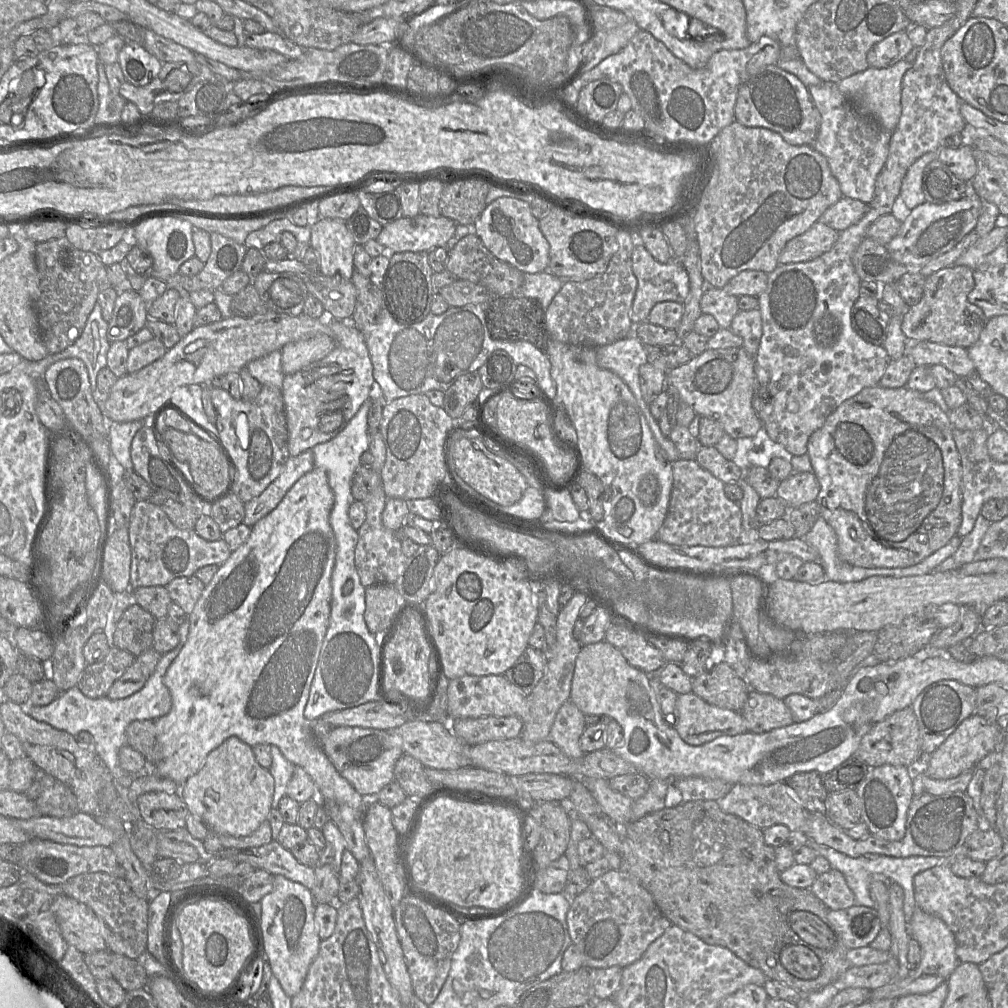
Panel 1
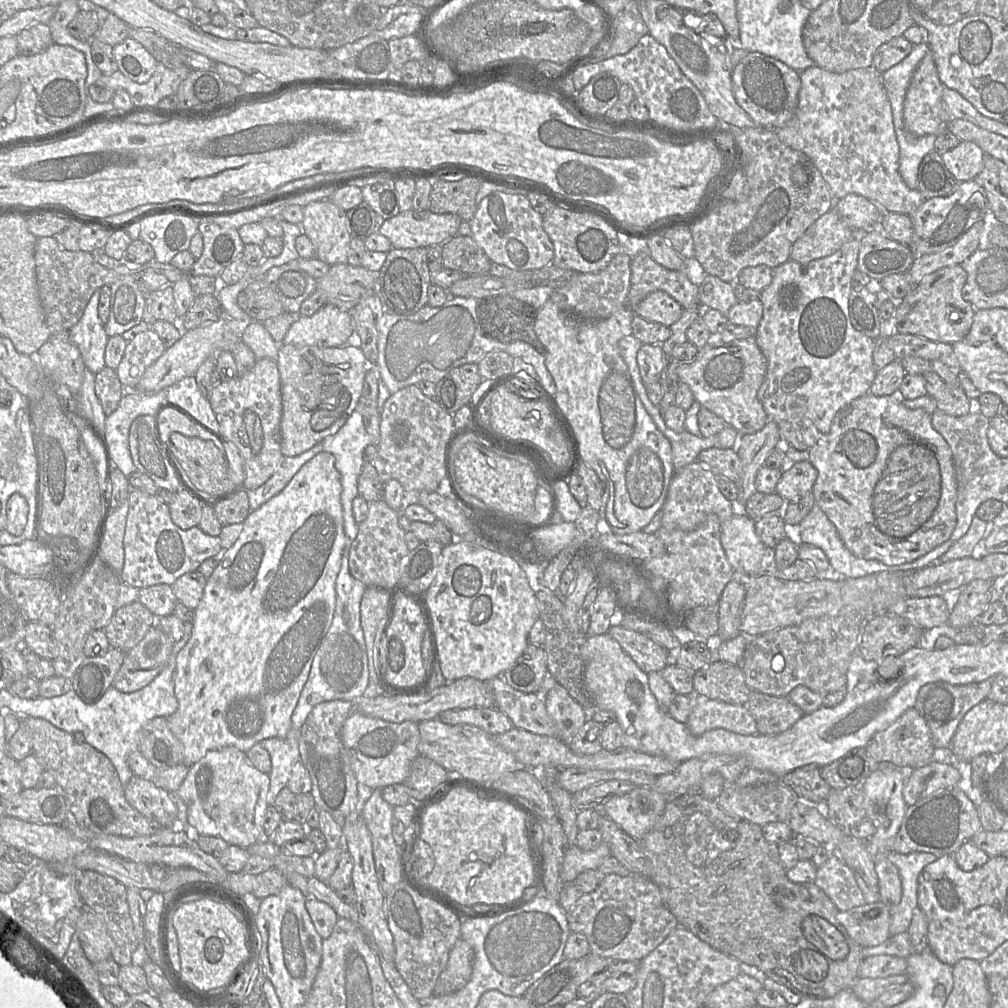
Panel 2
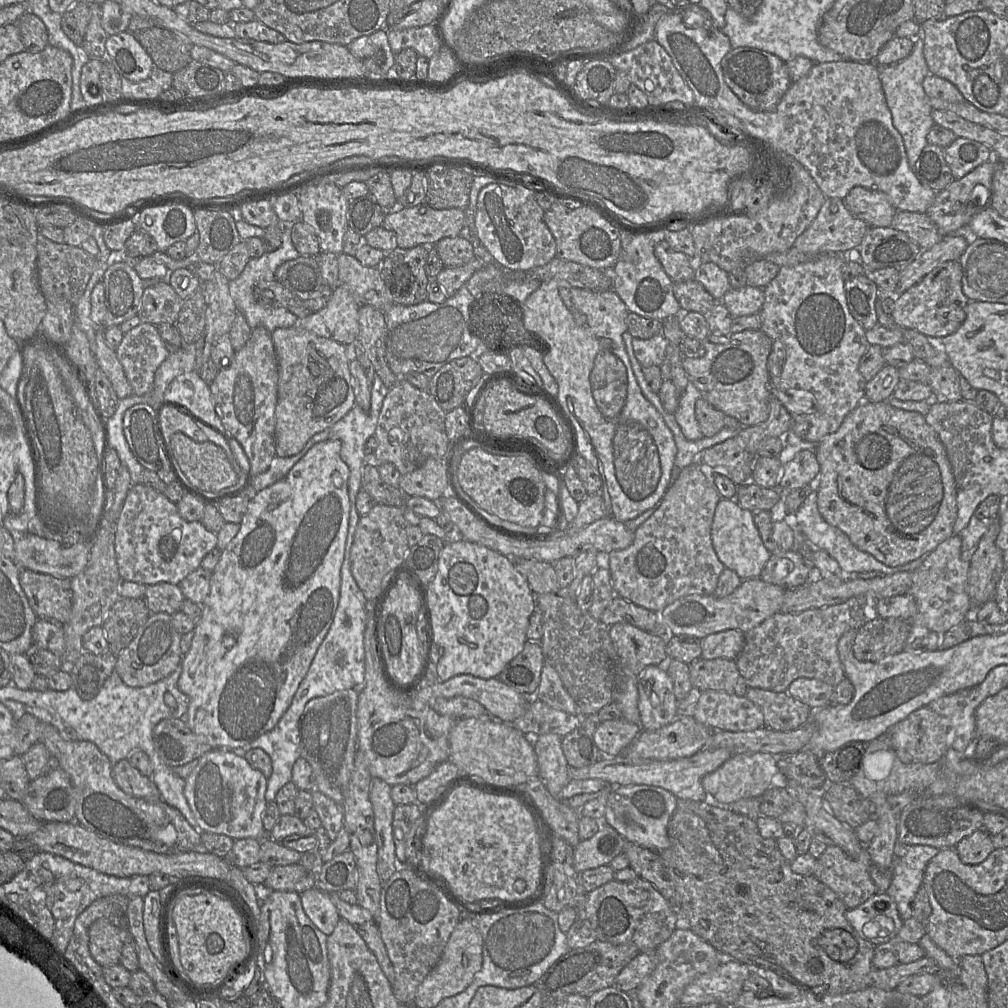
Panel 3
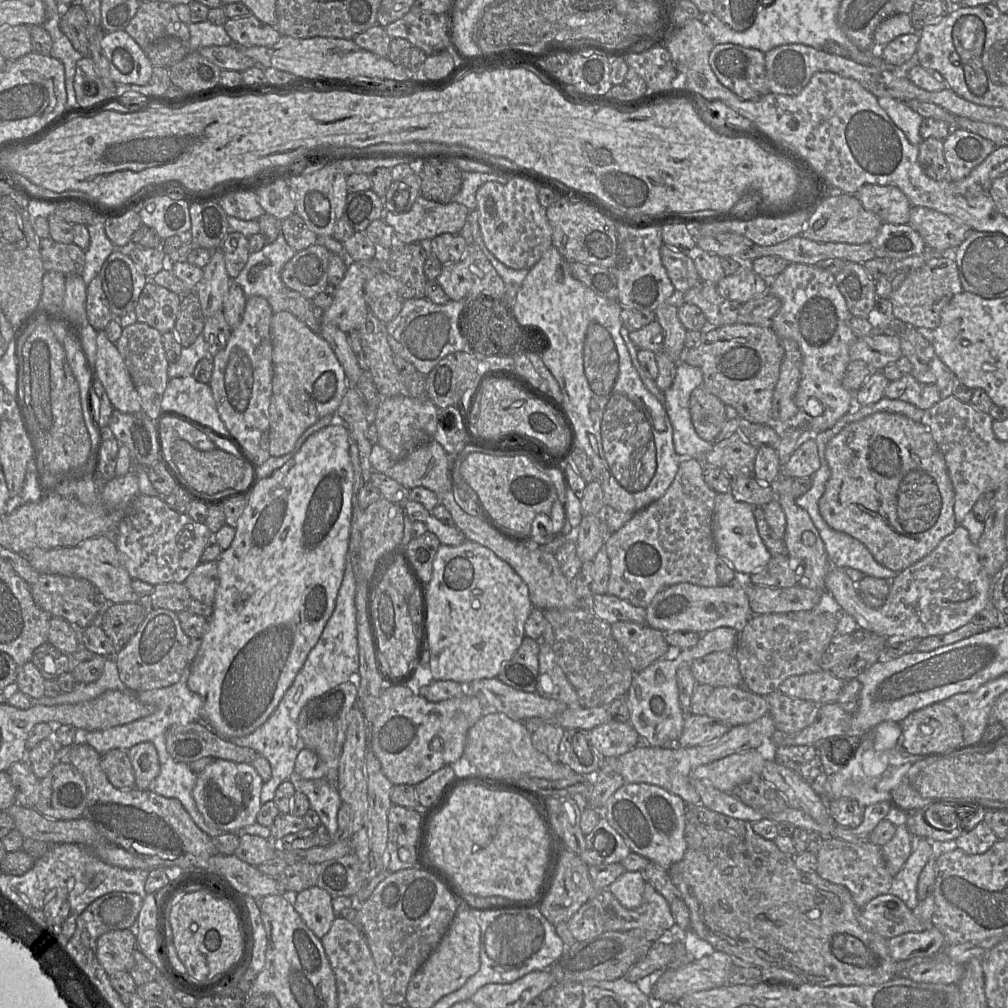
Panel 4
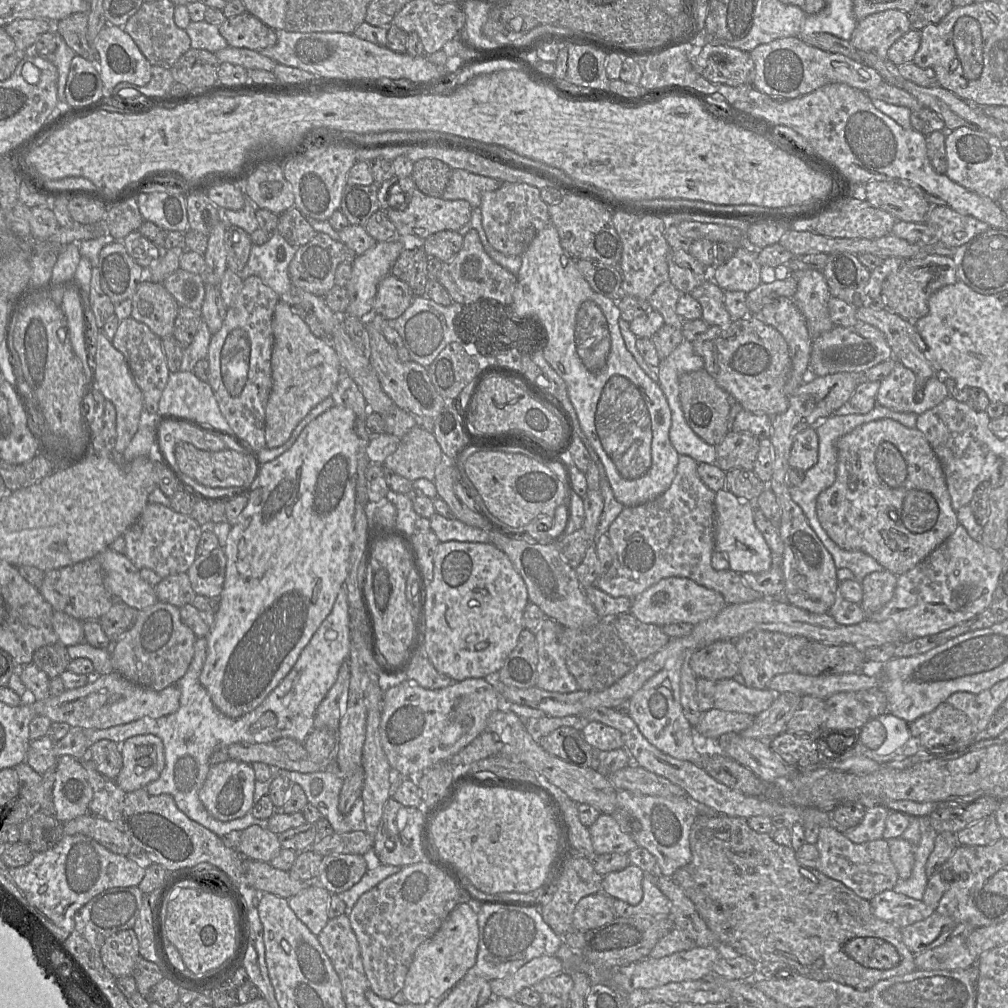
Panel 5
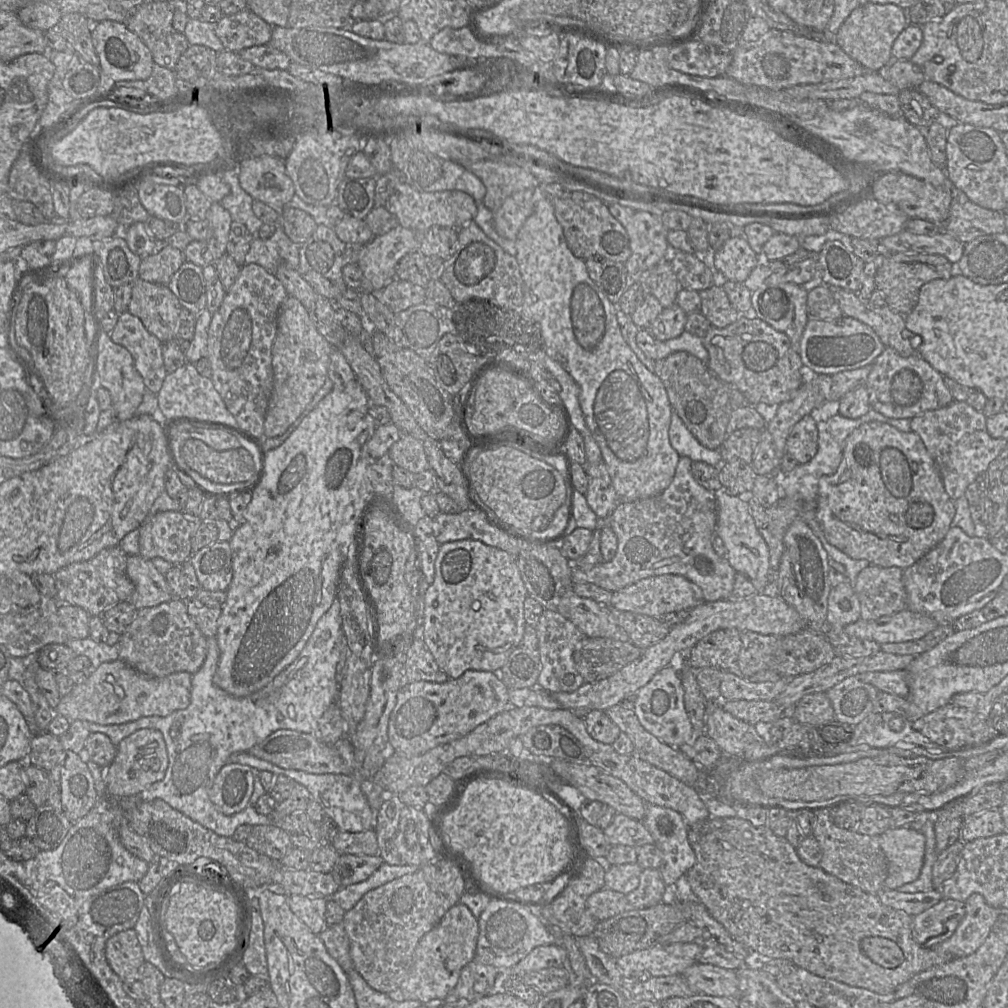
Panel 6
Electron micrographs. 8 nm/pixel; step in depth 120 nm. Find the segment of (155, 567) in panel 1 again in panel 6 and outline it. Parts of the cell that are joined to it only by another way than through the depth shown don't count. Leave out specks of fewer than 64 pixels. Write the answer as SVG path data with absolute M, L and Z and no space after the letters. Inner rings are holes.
M165 511L149 516L139 529L139 555L160 557L173 565L189 561L191 539L201 520L180 511Z

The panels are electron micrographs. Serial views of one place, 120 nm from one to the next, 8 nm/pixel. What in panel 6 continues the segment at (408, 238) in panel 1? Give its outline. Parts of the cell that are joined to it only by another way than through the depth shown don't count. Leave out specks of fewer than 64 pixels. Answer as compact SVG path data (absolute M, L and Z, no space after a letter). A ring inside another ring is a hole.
M400 180L396 191L388 198L385 207L397 217L399 225L423 235L432 227L461 228L474 220L477 215L477 205L478 203L472 196L462 191L418 191L405 181Z

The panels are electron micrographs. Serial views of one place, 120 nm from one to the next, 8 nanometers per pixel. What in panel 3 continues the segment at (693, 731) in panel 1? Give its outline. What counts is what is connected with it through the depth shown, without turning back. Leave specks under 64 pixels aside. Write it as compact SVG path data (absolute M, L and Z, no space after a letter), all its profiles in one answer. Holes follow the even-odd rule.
M701 691L693 717L712 730L723 732L753 731L764 727L760 708L746 696L723 691Z

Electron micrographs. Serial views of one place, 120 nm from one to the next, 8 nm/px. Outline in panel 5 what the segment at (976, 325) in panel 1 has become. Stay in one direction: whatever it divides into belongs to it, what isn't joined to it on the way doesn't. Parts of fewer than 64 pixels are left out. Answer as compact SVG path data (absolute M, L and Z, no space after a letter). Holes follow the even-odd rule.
M927 255L906 259L900 268L891 274L882 284L881 297L886 309L910 322L927 315L928 300L940 288L955 284L958 281L956 266L949 256Z

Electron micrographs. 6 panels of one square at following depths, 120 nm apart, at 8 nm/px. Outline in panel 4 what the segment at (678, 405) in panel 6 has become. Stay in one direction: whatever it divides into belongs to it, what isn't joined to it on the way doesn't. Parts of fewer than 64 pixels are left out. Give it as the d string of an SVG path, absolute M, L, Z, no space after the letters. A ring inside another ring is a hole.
M702 384L690 396L690 413L698 436L714 443L728 420L726 405Z

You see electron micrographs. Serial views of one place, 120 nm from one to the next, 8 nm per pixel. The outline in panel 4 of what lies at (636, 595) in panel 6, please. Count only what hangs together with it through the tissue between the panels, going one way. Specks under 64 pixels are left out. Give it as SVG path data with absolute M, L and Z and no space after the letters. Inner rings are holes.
M746 579L730 585L702 587L691 583L678 583L661 590L646 608L647 624L664 633L693 631L698 634L720 627L739 631L753 616L746 593Z

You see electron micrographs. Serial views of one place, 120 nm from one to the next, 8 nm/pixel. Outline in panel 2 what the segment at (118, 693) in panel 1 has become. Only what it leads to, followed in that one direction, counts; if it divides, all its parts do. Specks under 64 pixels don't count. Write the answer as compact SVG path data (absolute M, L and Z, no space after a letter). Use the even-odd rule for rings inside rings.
M154 625L129 652L116 674L113 686L124 693L147 686L166 667L175 642Z

